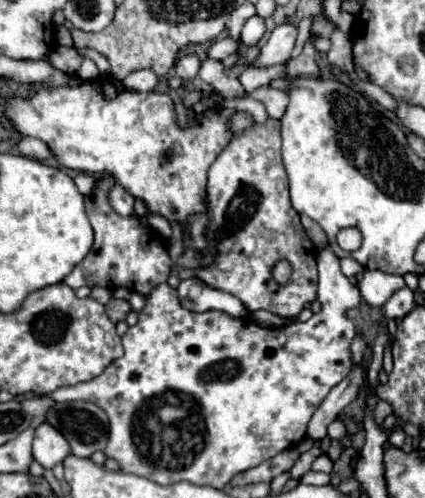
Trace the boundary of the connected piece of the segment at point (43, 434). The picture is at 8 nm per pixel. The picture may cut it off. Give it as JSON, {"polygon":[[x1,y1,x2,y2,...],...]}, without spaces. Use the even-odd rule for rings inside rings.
{"polygon":[[42,423,34,433,32,455,44,469,52,469,56,463,62,463,70,455,70,445,58,429]]}

